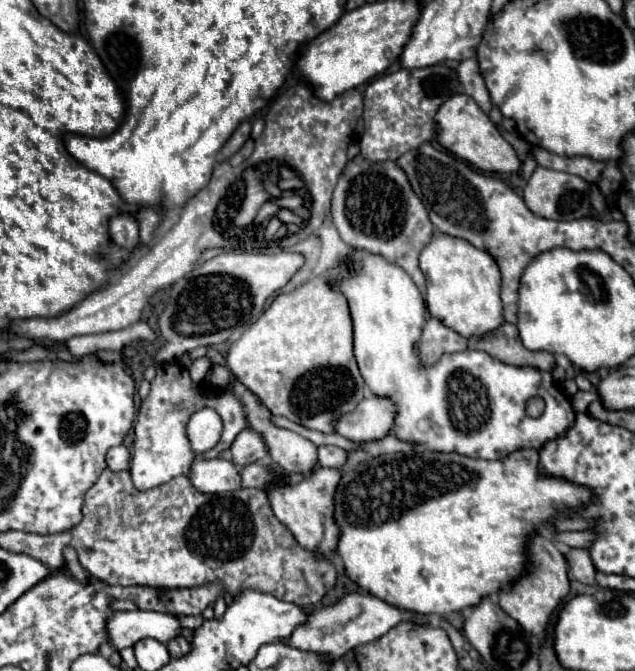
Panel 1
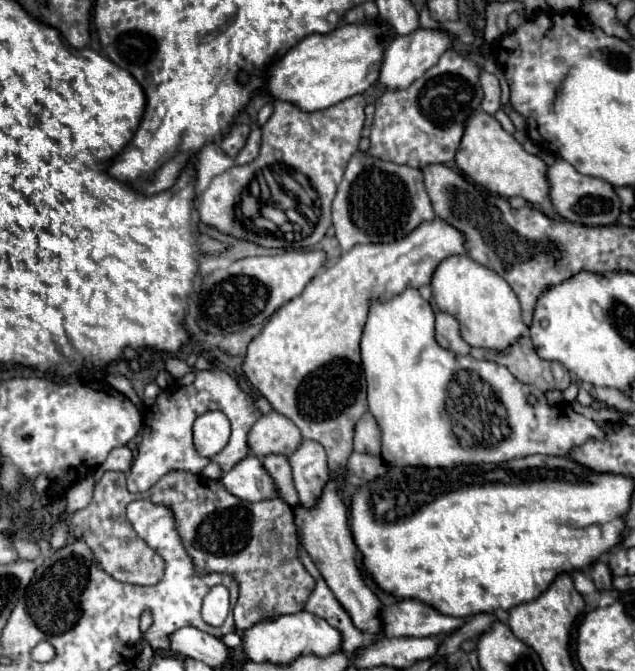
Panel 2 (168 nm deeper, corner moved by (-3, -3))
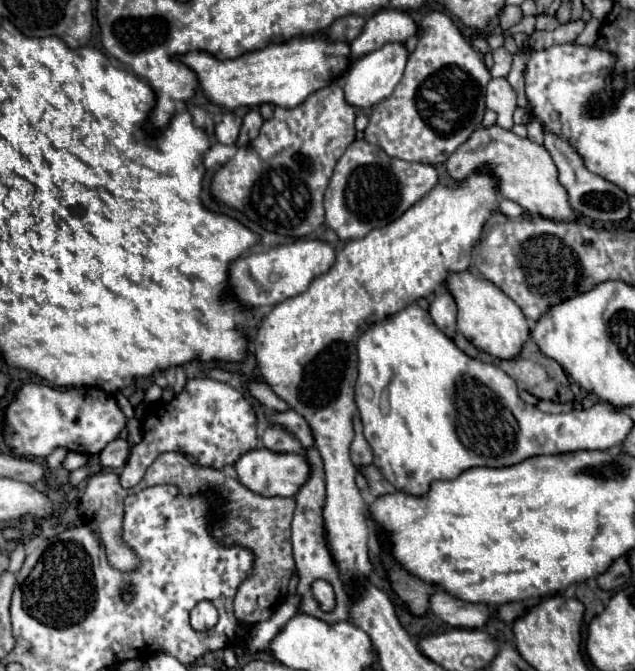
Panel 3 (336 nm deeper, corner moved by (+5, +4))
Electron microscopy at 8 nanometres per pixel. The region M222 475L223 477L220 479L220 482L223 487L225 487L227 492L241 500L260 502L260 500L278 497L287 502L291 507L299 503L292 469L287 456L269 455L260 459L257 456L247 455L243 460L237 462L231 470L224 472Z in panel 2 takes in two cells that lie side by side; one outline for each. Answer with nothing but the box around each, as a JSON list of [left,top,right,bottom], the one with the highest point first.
[[220,455,278,502],[261,455,299,507]]

